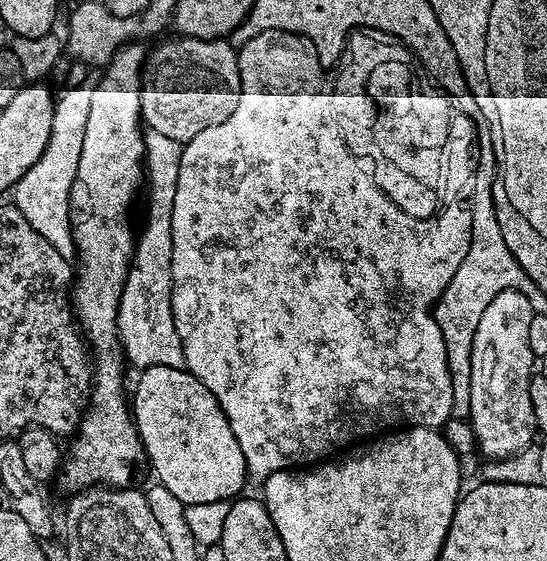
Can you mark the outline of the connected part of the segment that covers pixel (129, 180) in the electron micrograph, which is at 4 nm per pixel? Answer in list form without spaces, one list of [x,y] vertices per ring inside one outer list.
[[[129,42],[123,47],[120,47],[117,50],[113,59],[109,61],[107,67],[103,69],[102,75],[100,77],[100,84],[94,90],[94,99],[92,101],[92,104],[90,105],[90,119],[89,121],[86,122],[86,138],[82,140],[82,158],[78,160],[78,174],[76,175],[76,181],[74,182],[74,186],[72,187],[72,241],[74,241],[74,243],[76,244],[76,256],[78,257],[78,261],[80,260],[80,268],[78,264],[78,271],[75,273],[75,276],[74,276],[74,315],[82,329],[83,335],[86,337],[86,343],[90,349],[91,355],[94,357],[94,371],[92,374],[92,390],[90,393],[90,403],[81,419],[80,427],[78,431],[75,433],[74,439],[71,441],[71,443],[73,442],[72,449],[70,450],[67,449],[67,452],[66,452],[67,459],[63,461],[62,467],[60,468],[59,473],[58,473],[58,483],[60,482],[61,486],[64,487],[66,491],[68,491],[68,494],[75,494],[78,492],[82,492],[84,491],[85,488],[91,488],[93,486],[107,486],[109,488],[131,488],[137,482],[140,482],[136,480],[142,479],[144,476],[144,471],[147,473],[150,468],[150,465],[148,462],[148,456],[144,452],[144,444],[142,443],[142,441],[140,441],[140,435],[138,434],[138,430],[136,429],[136,422],[132,418],[132,409],[130,407],[129,393],[127,391],[124,393],[124,368],[126,369],[126,361],[124,359],[124,354],[120,346],[120,336],[116,332],[116,315],[118,314],[118,306],[120,305],[120,299],[122,298],[122,290],[124,289],[124,283],[126,282],[128,278],[128,270],[132,262],[132,253],[136,251],[137,237],[134,235],[134,228],[132,232],[132,220],[130,217],[128,217],[128,215],[130,215],[132,212],[132,203],[134,203],[136,200],[136,191],[138,191],[139,188],[141,191],[142,185],[145,183],[145,180],[146,180],[146,173],[144,170],[144,133],[145,133],[145,129],[142,127],[142,117],[140,114],[140,85],[142,83],[142,73],[146,67],[146,48],[143,48],[143,46],[138,43],[140,42]]]

